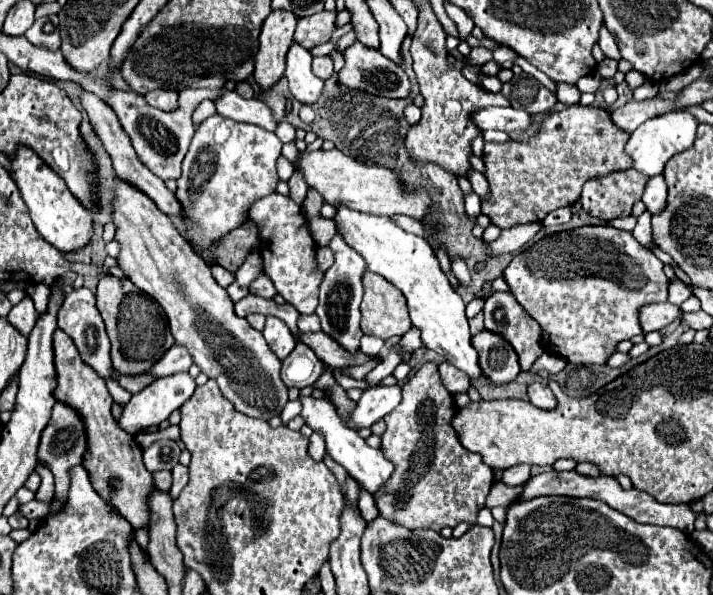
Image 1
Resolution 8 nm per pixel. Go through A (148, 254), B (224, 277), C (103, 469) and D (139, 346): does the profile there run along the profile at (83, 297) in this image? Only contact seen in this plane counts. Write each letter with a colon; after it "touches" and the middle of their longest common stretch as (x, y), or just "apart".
A: apart
B: apart
C: touches (80, 352)
D: touches (105, 330)

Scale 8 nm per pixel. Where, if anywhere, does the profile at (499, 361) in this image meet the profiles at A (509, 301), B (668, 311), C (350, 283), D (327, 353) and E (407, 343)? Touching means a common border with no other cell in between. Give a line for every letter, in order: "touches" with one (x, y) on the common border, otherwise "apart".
A: touches (510, 345)
B: apart
C: apart
D: apart
E: apart

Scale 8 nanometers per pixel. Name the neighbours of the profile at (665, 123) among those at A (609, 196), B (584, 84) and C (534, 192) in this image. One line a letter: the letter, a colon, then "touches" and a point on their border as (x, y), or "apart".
A: touches (639, 172)
B: apart
C: touches (626, 152)

